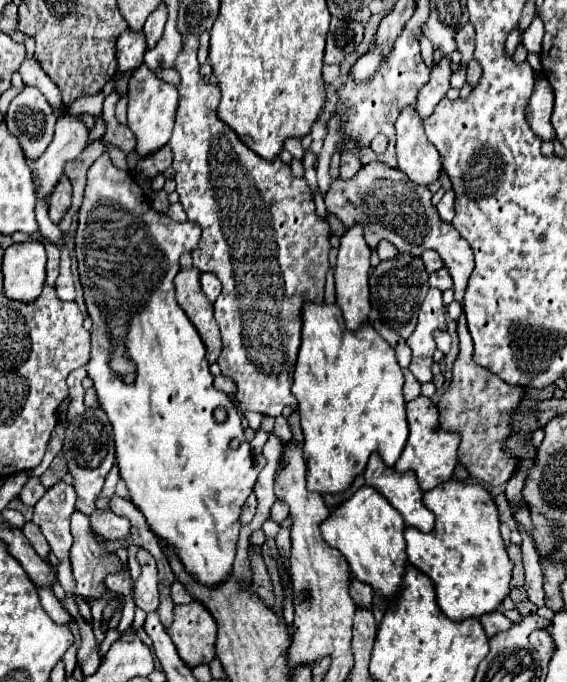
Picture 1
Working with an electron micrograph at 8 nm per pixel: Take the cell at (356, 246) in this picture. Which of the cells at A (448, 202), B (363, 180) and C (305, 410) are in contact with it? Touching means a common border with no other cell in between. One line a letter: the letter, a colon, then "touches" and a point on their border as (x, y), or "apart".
A: apart
B: touches (363, 233)
C: touches (344, 320)

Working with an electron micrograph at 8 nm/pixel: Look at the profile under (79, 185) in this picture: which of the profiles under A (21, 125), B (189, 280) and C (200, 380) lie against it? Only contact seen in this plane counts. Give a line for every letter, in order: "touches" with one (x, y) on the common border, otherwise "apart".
A: apart
B: apart
C: touches (86, 180)

